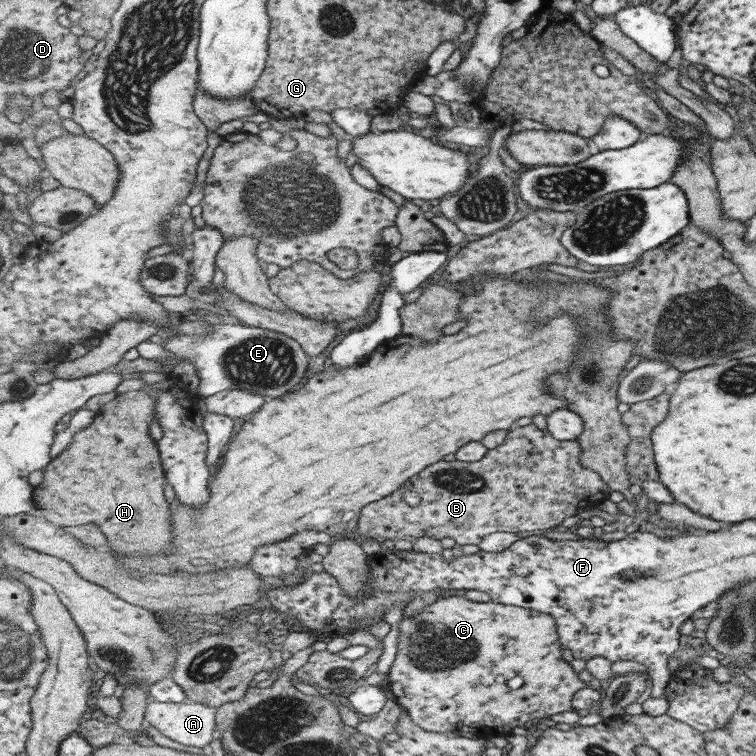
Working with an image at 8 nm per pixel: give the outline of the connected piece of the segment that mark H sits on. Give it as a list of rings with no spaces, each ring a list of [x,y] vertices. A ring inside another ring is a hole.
[[[133,390],[115,396],[96,415],[95,422],[85,430],[75,434],[71,446],[54,458],[45,469],[44,480],[35,487],[35,502],[40,515],[61,526],[83,526],[95,524],[117,540],[117,550],[121,554],[173,554],[175,533],[171,519],[171,505],[165,498],[168,483],[163,467],[162,454],[158,441],[151,438],[151,422],[155,420],[157,401],[145,390]]]

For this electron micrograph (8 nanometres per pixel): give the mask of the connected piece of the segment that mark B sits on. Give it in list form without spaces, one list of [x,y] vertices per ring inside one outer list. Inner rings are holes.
[[[535,422],[526,426],[513,426],[508,430],[502,444],[488,450],[483,460],[469,462],[455,459],[436,462],[411,477],[411,480],[393,494],[367,504],[357,518],[357,530],[361,539],[413,540],[428,536],[437,539],[452,538],[459,545],[479,545],[485,537],[495,533],[541,533],[563,524],[563,520],[579,514],[585,508],[595,507],[599,500],[612,494],[601,474],[593,468],[585,468],[581,457],[582,447],[579,440],[559,440],[548,430],[539,428]],[[405,490],[413,490],[419,494],[420,502],[417,507],[411,507],[403,500]]]

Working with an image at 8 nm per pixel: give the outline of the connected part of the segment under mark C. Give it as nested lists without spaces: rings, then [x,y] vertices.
[[[465,596],[439,597],[425,606],[421,612],[413,616],[405,616],[401,620],[401,634],[399,634],[399,652],[397,659],[389,673],[389,688],[394,699],[402,706],[412,719],[414,724],[425,731],[434,733],[447,733],[457,731],[465,737],[488,738],[489,736],[504,735],[511,732],[513,728],[526,727],[531,722],[548,724],[550,716],[561,714],[562,712],[572,712],[573,696],[575,692],[593,686],[591,683],[583,682],[579,678],[578,672],[571,663],[563,660],[563,650],[561,636],[559,636],[557,619],[549,613],[544,613],[535,609],[523,608],[515,605],[504,605],[491,602],[473,602]]]

